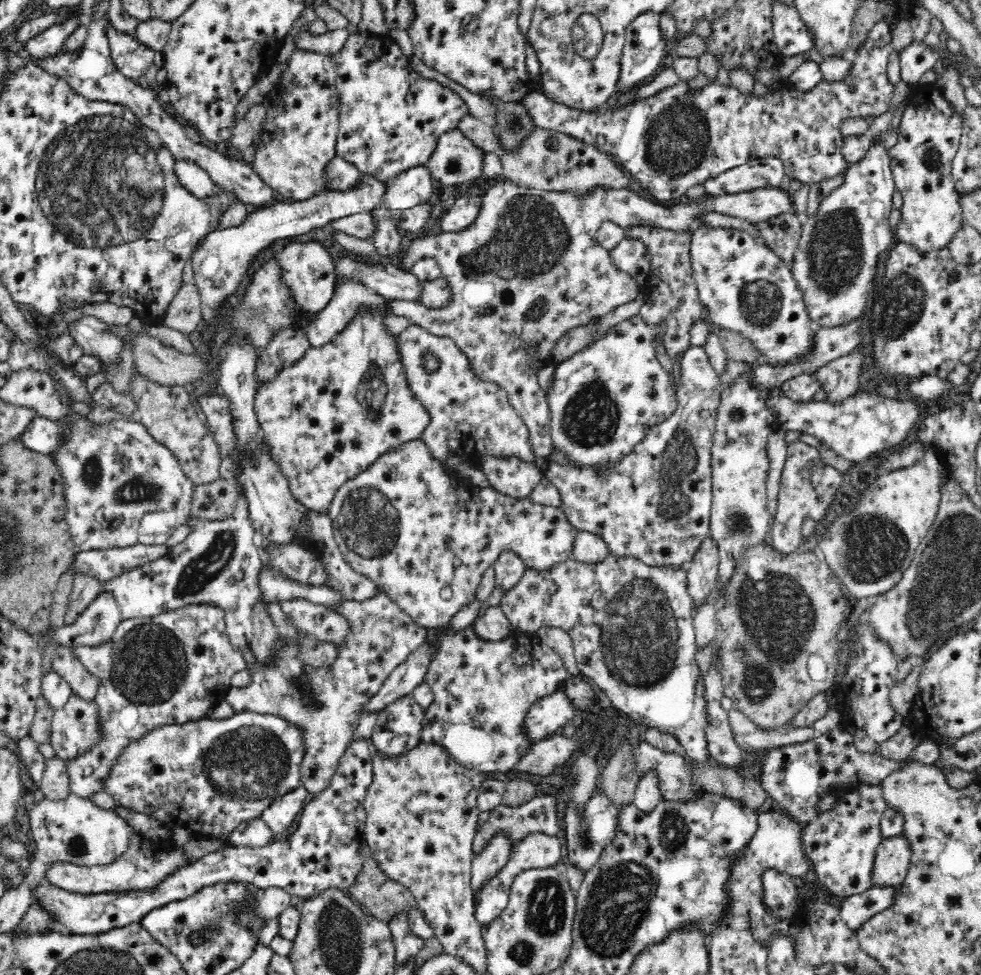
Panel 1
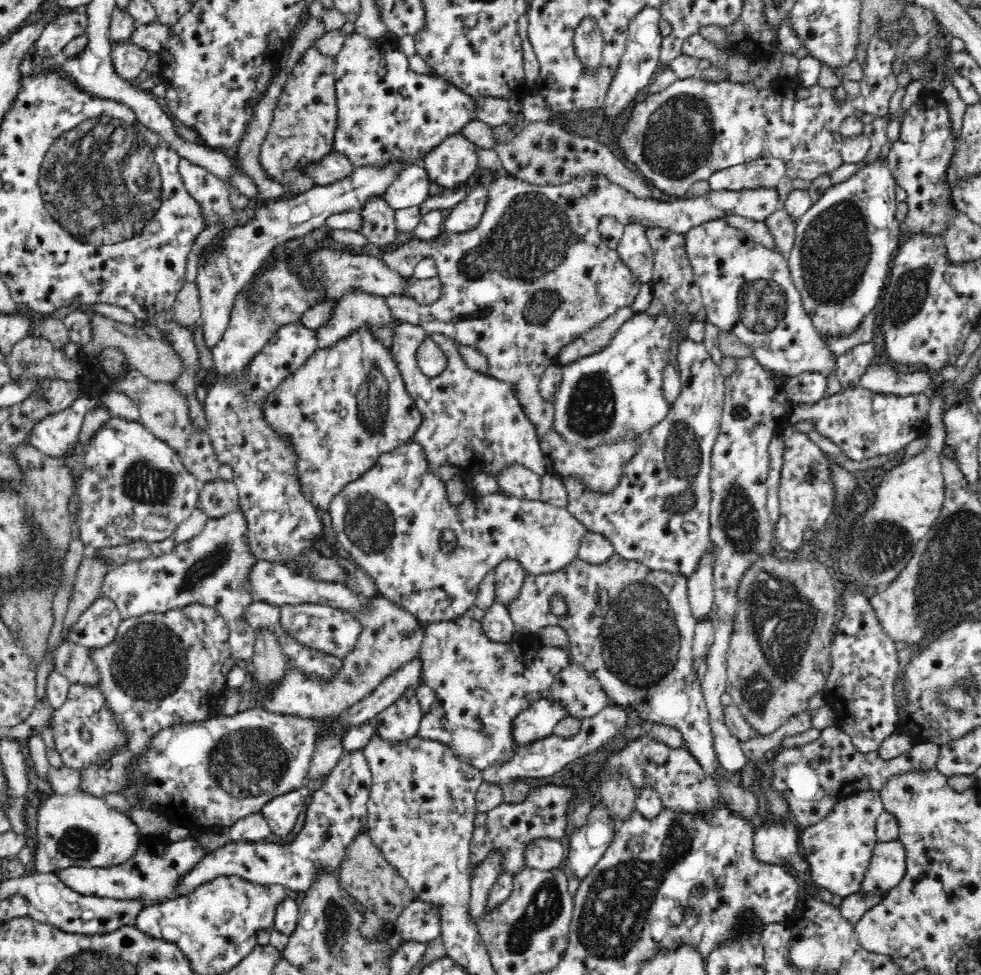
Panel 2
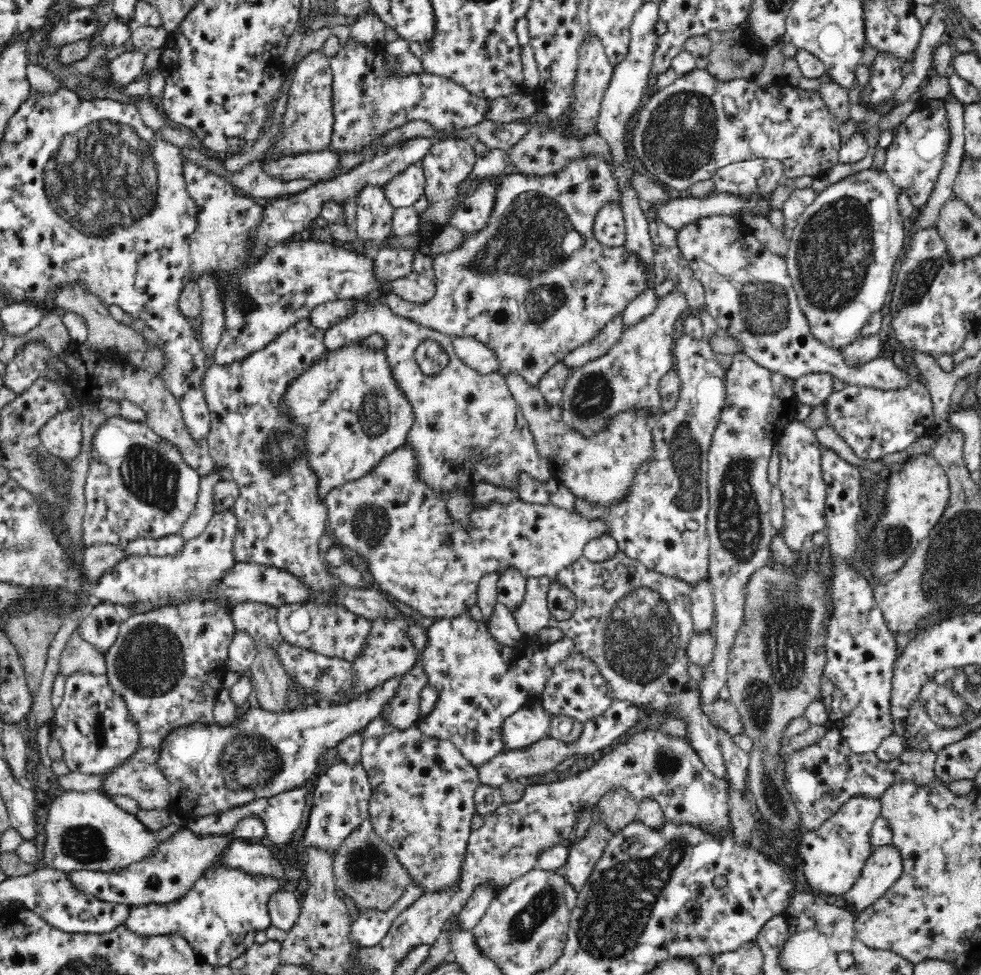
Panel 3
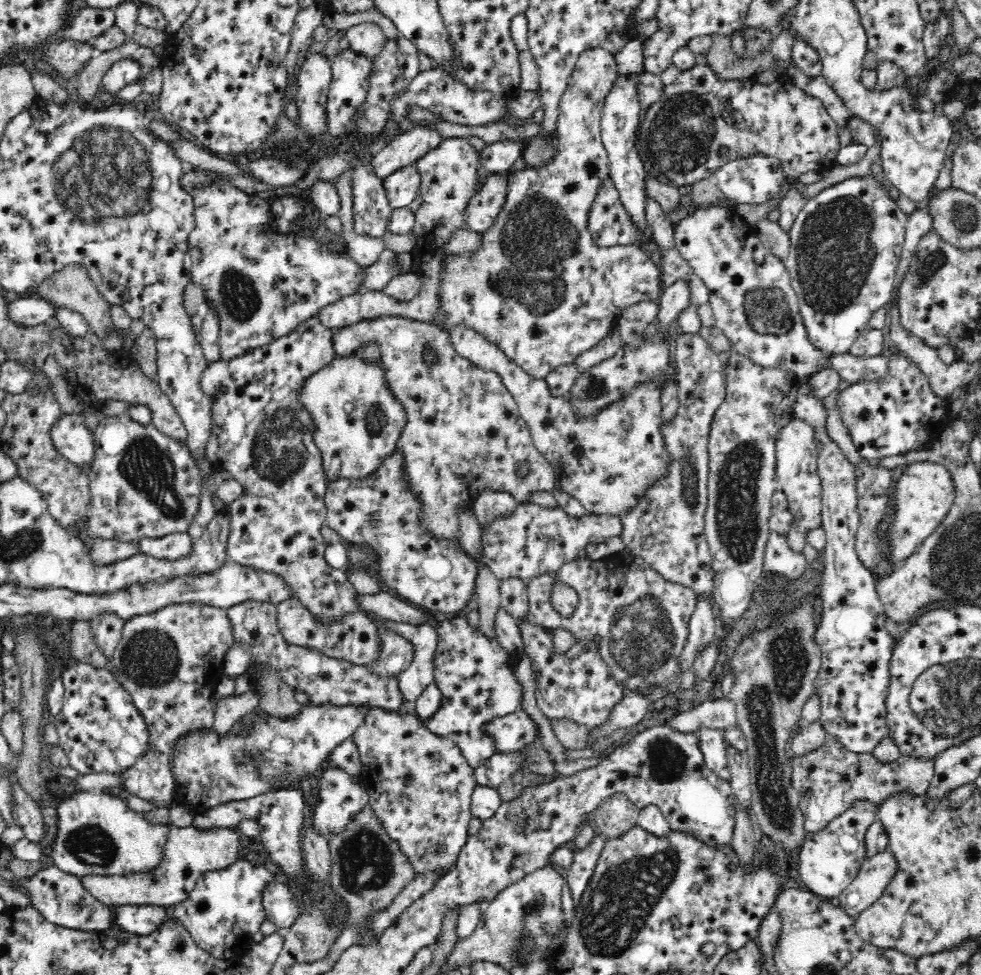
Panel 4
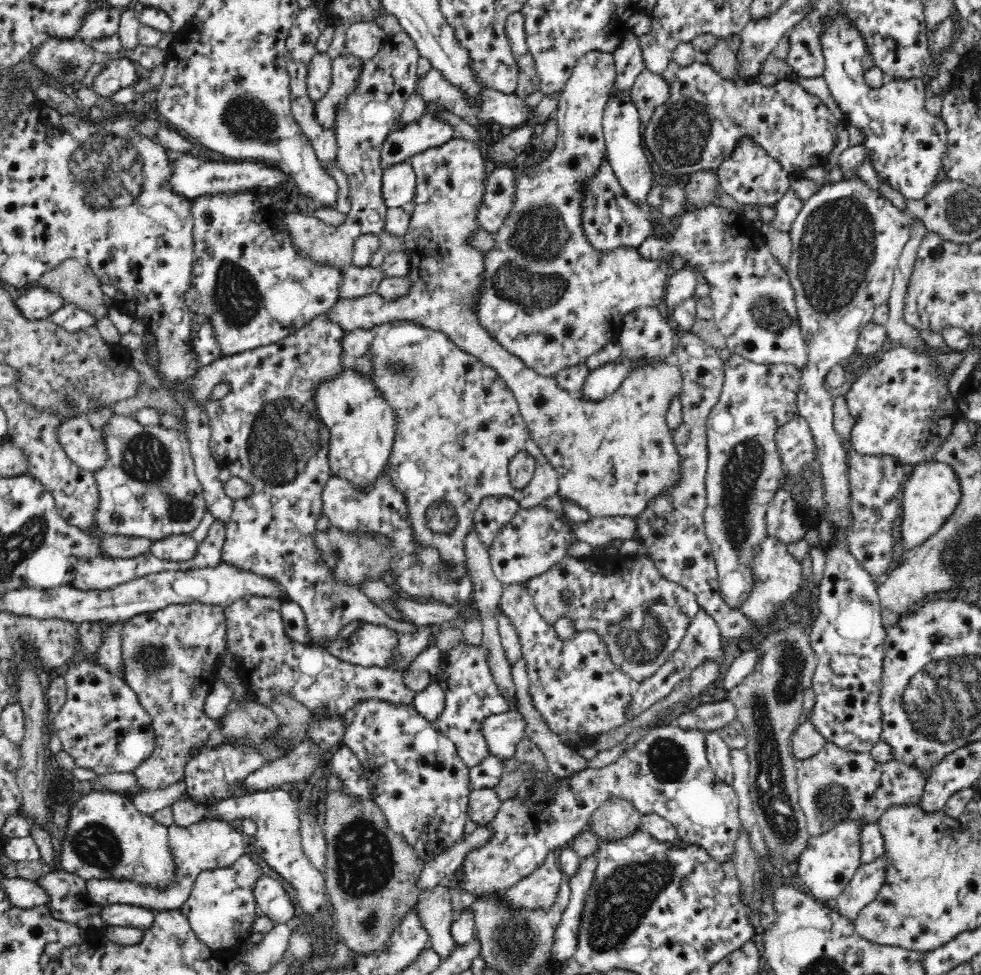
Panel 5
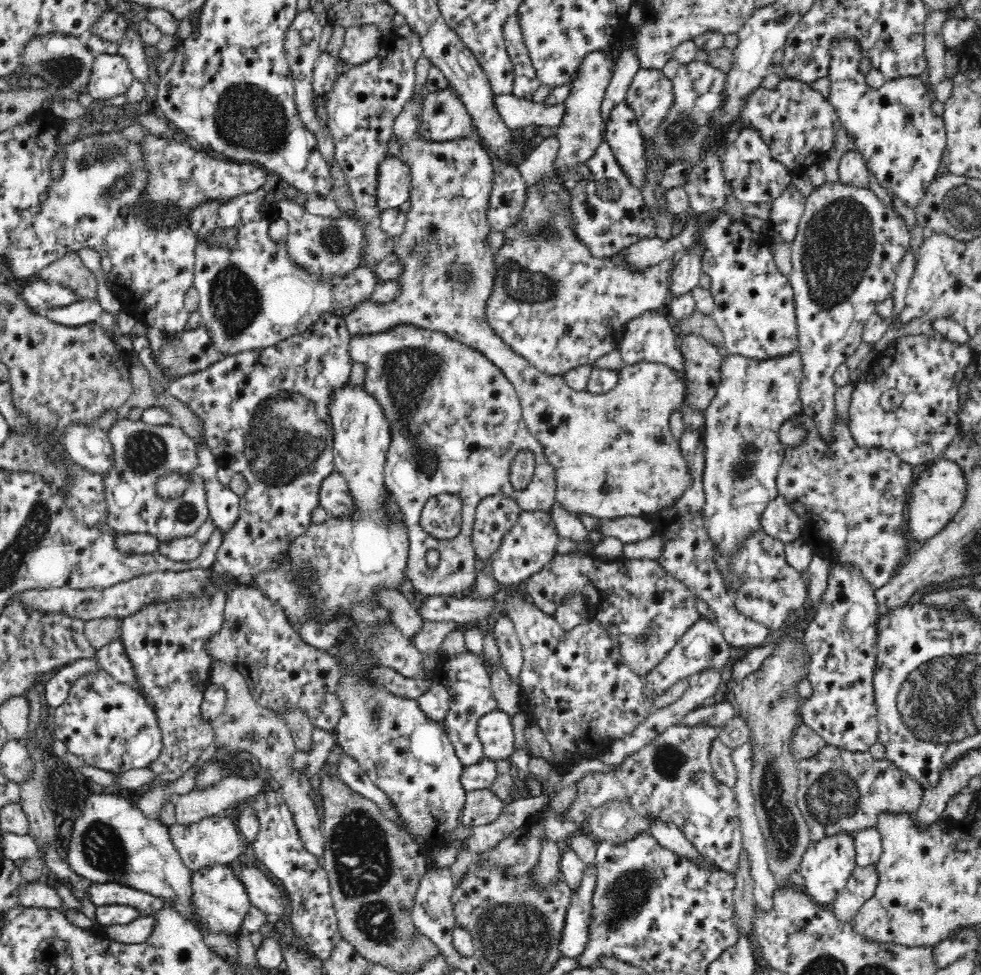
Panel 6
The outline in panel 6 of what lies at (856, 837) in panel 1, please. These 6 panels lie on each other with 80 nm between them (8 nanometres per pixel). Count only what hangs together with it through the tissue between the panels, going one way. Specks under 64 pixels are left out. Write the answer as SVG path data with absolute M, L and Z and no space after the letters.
M838 835L818 843L812 842L798 871L804 879L802 891L818 905L830 904L844 893L848 879L856 868L854 838Z

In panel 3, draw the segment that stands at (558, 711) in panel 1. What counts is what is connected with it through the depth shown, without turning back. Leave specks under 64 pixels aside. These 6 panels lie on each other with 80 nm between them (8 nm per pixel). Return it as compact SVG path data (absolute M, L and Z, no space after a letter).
M538 700L535 703L531 703L531 706L526 706L523 709L518 710L514 714L511 714L507 719L502 721L499 726L499 735L505 751L520 750L531 744L548 737L548 730L550 730L550 720L552 716L547 714L541 707Z

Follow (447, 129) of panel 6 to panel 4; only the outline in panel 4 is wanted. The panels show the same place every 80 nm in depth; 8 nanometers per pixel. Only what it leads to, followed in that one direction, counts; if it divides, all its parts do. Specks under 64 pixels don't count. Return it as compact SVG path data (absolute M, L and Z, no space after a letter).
M420 123L392 137L392 140L381 148L372 158L374 171L384 178L398 167L414 164L429 150L442 144L444 135L438 127Z

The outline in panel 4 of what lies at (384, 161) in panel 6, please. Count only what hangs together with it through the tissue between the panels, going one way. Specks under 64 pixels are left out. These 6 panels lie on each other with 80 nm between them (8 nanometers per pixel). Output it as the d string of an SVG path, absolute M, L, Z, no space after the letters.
M414 164L398 167L383 178L383 187L392 209L407 207L418 195L418 169Z

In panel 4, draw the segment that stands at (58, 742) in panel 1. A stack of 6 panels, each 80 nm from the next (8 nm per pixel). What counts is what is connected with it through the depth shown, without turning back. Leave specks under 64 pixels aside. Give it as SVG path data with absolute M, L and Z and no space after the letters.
M77 662L74 666L68 666L60 679L65 688L63 706L50 720L57 730L59 745L69 758L69 766L82 774L121 774L130 770L150 748L148 721L138 710L130 691L122 685L114 670L110 667L97 667L88 662Z

